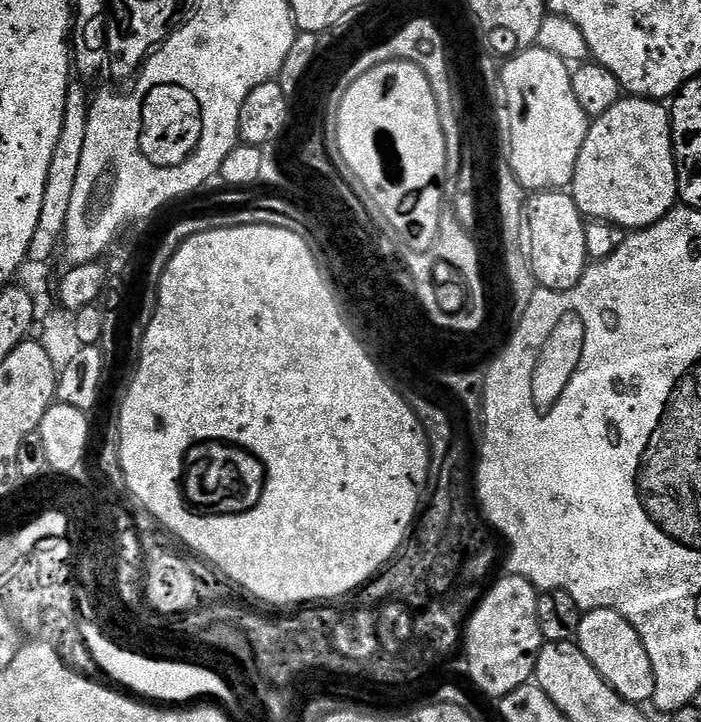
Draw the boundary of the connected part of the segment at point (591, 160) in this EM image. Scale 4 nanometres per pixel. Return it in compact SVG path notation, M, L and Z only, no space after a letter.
M621 98L606 114L589 123L582 154L574 170L571 194L578 210L588 220L605 220L625 230L649 228L678 204L676 151L672 149L672 118L669 109L655 100Z

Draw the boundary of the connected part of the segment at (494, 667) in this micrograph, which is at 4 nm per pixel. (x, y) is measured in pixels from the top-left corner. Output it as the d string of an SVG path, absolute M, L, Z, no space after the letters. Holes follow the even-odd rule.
M521 576L504 577L483 593L466 624L462 652L468 655L468 676L488 696L503 698L536 675L536 659L544 635L538 626L538 589ZM468 640L468 641L467 641Z

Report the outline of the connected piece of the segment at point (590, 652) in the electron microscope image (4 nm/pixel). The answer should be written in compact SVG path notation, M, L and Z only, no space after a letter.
M605 608L584 612L580 617L575 643L580 645L582 654L590 658L590 666L594 666L594 670L598 670L598 674L602 674L602 678L622 698L637 706L647 705L651 701L656 683L654 670L650 666L650 654L646 654L646 646L642 646L638 630L634 630L622 614Z

